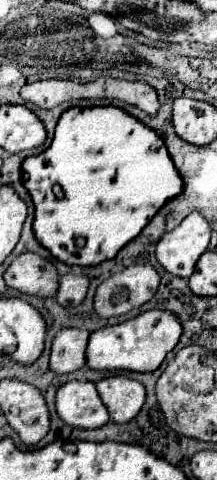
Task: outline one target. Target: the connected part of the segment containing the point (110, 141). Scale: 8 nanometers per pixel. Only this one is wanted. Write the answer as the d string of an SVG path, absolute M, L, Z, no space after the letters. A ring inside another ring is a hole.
M108 105L108 107L86 107L86 109L72 107L72 109L64 111L60 121L58 121L58 125L56 125L56 135L52 139L52 145L44 153L24 159L24 163L22 163L22 183L28 189L28 193L32 195L32 201L34 201L34 207L36 207L36 215L34 215L34 235L36 235L36 239L56 259L60 259L60 261L64 261L68 265L98 265L98 263L102 263L106 259L112 259L128 241L132 241L150 223L150 219L158 213L158 209L166 201L170 201L172 197L180 195L182 189L184 189L184 181L180 179L180 173L176 171L176 167L174 167L174 163L172 163L172 159L170 159L170 155L166 151L166 145L164 145L162 137L154 129L146 127L144 123L140 123L136 117L132 117L126 111L122 111L118 107L112 107L112 105ZM78 237L86 239L84 247L76 245Z

